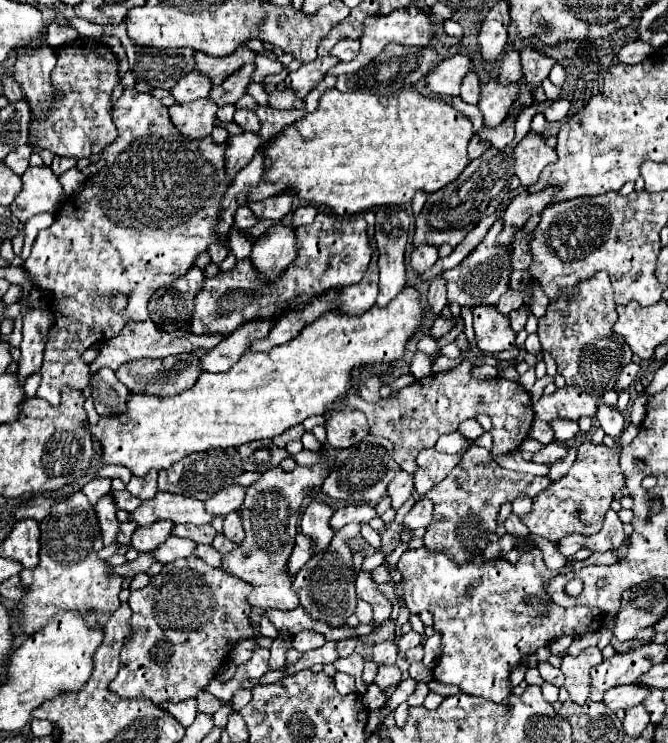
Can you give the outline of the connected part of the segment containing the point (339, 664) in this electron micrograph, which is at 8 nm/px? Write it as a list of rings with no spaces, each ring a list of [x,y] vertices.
[[[351,654],[351,656],[347,656],[347,658],[339,658],[339,660],[333,662],[333,666],[337,668],[337,672],[351,674],[351,676],[355,678],[358,682],[358,689],[356,689],[358,694],[364,695],[367,692],[367,684],[365,687],[361,687],[364,684],[362,680],[363,658],[361,658],[359,654]]]

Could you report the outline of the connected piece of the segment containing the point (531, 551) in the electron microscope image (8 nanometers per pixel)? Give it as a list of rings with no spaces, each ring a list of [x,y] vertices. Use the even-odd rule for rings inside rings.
[[[521,540],[517,542],[515,550],[519,552],[519,560],[515,564],[507,562],[505,558],[481,562],[481,556],[473,558],[467,564],[455,564],[449,560],[445,554],[433,554],[425,546],[417,550],[407,550],[401,560],[399,560],[399,570],[405,578],[405,602],[413,614],[419,614],[421,610],[429,610],[433,614],[433,628],[441,632],[441,656],[437,666],[433,668],[433,676],[441,684],[455,684],[461,688],[465,694],[481,696],[485,700],[493,702],[503,702],[509,694],[511,688],[507,684],[509,674],[515,666],[519,666],[527,656],[535,654],[537,648],[547,646],[551,640],[559,636],[581,636],[585,632],[595,632],[601,628],[601,616],[597,616],[595,608],[587,606],[575,606],[575,608],[563,608],[557,606],[551,596],[545,592],[547,580],[551,576],[557,576],[565,570],[571,570],[571,564],[561,568],[561,570],[549,570],[543,564],[541,552],[537,548],[525,548]],[[469,580],[473,580],[475,588],[471,594],[465,592],[469,586]]]

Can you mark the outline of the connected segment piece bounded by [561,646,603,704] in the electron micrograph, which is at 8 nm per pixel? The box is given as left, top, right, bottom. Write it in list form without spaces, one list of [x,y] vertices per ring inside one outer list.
[[[597,646],[587,648],[579,656],[563,656],[561,670],[565,674],[565,688],[575,704],[583,704],[591,694],[591,668],[603,662],[603,654]]]

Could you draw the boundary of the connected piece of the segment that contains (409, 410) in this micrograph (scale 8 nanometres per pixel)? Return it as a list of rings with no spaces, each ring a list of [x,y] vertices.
[[[459,334],[455,344],[459,346],[459,350],[463,354],[461,364],[457,364],[455,368],[449,368],[445,372],[439,372],[439,374],[413,382],[411,386],[399,390],[397,398],[381,400],[379,404],[369,404],[369,402],[363,402],[361,396],[357,396],[357,394],[347,394],[347,402],[353,408],[359,408],[367,416],[371,434],[383,436],[393,442],[395,462],[407,474],[415,474],[415,468],[417,468],[415,456],[421,450],[433,448],[441,434],[455,432],[463,420],[475,418],[479,412],[487,414],[493,422],[491,434],[493,434],[493,454],[495,456],[503,456],[503,454],[519,450],[521,442],[529,436],[529,430],[531,430],[531,424],[535,418],[533,404],[529,402],[529,392],[521,384],[515,384],[515,382],[499,378],[499,376],[487,378],[487,380],[475,378],[471,374],[471,362],[465,356],[467,346],[469,346],[467,336]]]

